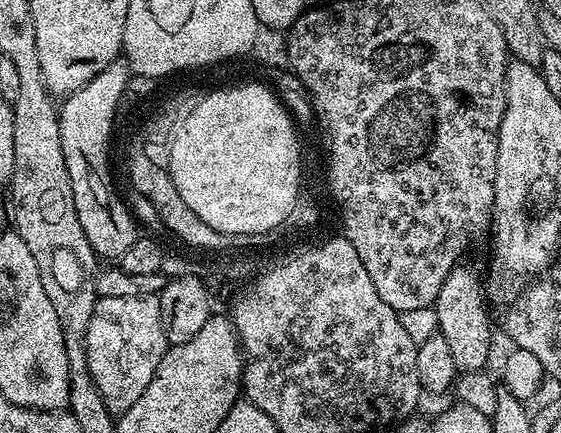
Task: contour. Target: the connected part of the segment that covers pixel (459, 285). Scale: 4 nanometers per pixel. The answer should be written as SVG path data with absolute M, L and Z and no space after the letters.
M464 264L457 265L442 284L442 292L436 298L435 309L439 326L438 334L444 337L449 345L457 371L460 374L473 374L475 370L484 370L487 367L488 357L492 354L492 322L488 319L488 306L484 303L484 292L480 288L475 272L467 270Z

